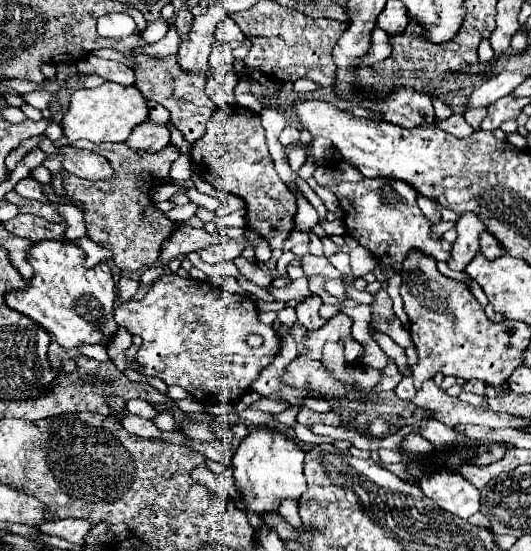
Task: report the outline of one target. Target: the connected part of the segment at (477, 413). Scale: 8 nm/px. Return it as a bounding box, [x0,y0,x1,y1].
[415,379,515,428]

